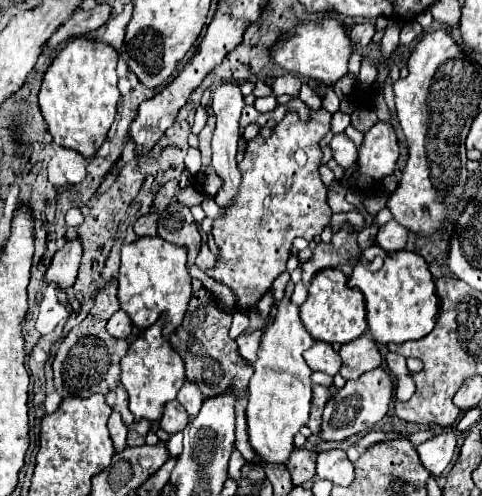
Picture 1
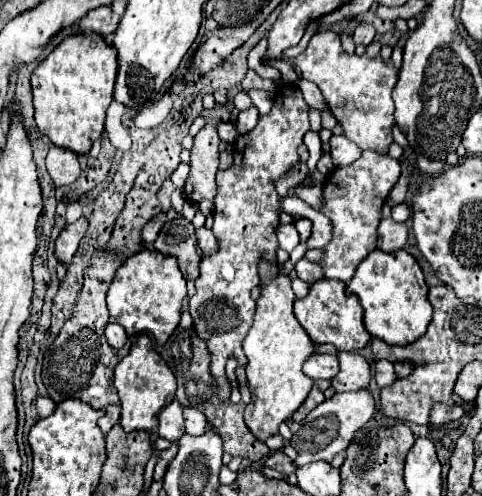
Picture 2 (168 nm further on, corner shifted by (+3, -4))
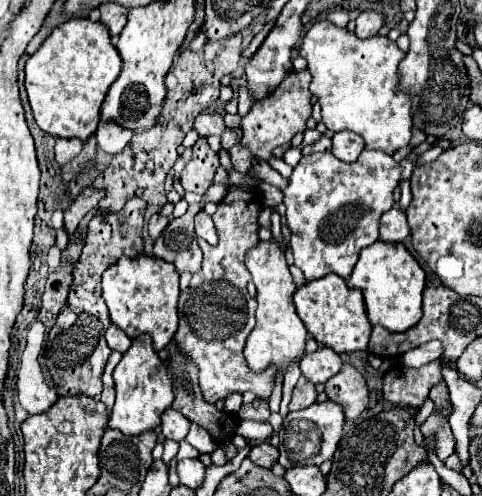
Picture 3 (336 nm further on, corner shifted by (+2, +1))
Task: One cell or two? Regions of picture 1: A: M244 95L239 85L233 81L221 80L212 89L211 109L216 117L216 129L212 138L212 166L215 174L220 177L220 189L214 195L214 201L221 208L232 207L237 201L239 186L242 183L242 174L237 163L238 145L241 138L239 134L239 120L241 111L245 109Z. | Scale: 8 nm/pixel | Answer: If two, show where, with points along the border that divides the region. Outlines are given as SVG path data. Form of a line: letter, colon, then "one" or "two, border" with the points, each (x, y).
A: one

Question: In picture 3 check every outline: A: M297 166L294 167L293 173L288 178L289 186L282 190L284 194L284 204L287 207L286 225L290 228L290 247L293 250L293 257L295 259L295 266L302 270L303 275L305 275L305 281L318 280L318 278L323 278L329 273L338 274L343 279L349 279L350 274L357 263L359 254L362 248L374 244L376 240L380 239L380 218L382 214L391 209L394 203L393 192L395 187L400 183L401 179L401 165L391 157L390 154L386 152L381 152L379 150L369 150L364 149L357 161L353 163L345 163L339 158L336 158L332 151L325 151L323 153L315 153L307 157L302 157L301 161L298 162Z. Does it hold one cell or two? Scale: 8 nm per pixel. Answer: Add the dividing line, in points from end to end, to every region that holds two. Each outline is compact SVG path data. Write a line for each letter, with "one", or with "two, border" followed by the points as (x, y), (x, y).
A: one

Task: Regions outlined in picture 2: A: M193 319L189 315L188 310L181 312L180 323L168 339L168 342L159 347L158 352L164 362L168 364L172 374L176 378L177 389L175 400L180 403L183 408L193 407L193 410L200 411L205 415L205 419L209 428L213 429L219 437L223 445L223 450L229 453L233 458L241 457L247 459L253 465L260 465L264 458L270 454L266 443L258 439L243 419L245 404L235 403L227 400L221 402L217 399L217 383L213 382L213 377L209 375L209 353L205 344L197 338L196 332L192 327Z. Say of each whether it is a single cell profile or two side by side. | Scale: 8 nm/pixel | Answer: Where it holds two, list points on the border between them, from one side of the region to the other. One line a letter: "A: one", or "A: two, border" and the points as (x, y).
A: one

